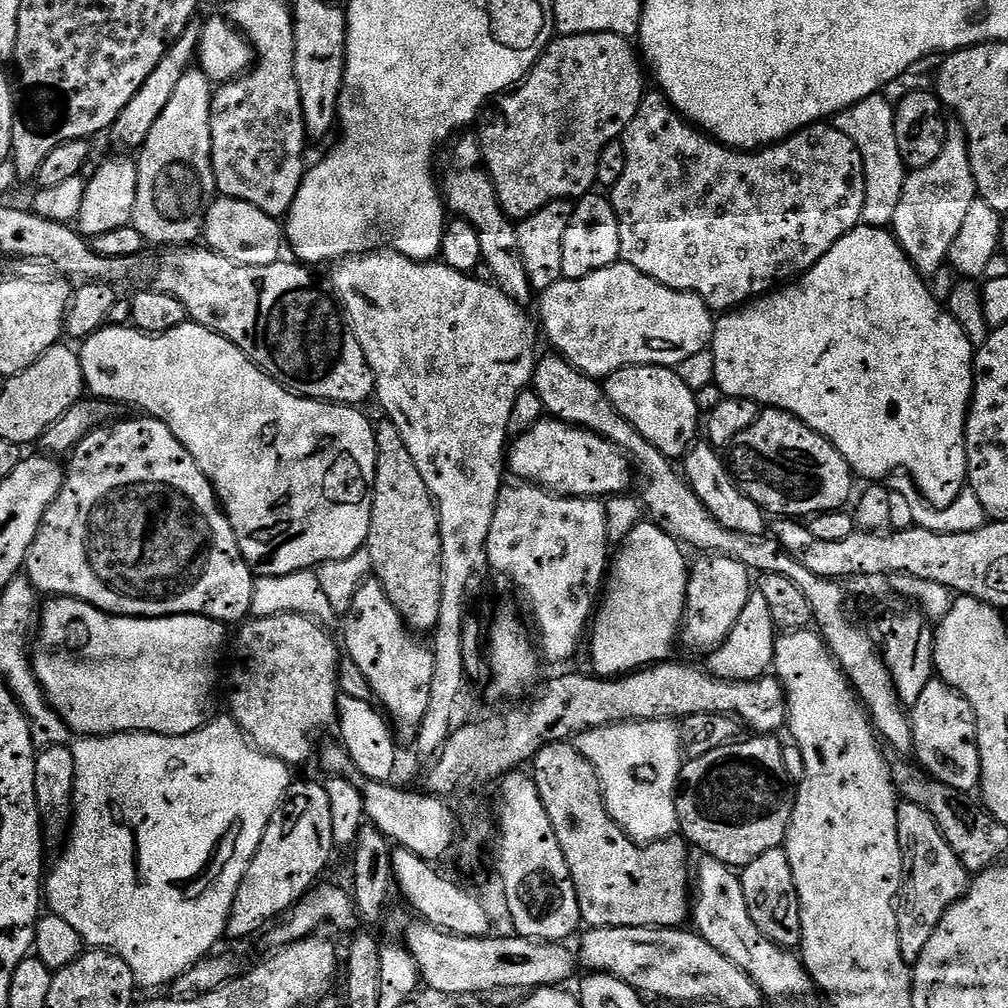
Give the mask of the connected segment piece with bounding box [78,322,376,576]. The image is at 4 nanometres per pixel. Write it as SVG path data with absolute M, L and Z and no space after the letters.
M185 322L161 336L148 336L131 326L105 326L99 328L93 336L89 336L78 348L82 362L85 389L95 399L115 400L118 404L131 406L137 404L141 413L154 420L163 420L164 425L186 446L194 462L198 463L202 474L216 491L216 499L228 516L230 526L236 535L238 546L244 555L244 561L252 567L256 576L281 576L315 569L331 560L350 558L368 542L370 530L370 514L372 513L372 487L376 473L376 434L372 422L361 413L361 409L339 405L335 402L306 399L288 392L276 380L270 378L261 368L238 347L224 336L210 331L201 324Z

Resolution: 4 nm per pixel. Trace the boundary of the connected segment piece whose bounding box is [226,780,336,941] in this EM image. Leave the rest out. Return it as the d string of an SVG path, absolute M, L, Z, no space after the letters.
M304 780L301 784L300 781L294 782L288 787L284 803L266 826L262 842L242 878L242 886L238 886L232 916L228 920L227 939L244 940L247 936L262 931L264 927L267 929L273 922L279 921L281 917L291 912L319 881L316 879L323 874L324 867L327 866L335 848L334 829L330 818L330 794L326 794L324 784L320 782L315 784L312 780Z

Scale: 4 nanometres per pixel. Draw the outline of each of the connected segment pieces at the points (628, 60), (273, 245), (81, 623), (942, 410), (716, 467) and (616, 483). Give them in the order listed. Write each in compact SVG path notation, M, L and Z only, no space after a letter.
M591 32L590 34L578 34L577 36L557 35L552 43L544 49L543 54L538 57L534 67L528 71L528 75L515 88L495 97L494 103L483 109L478 120L480 148L484 152L483 165L488 169L488 175L494 182L496 197L500 199L502 210L513 222L526 219L530 214L542 210L542 206L546 206L555 200L575 202L581 196L587 196L593 191L598 174L598 154L602 150L606 150L610 141L623 137L626 126L630 126L630 118L634 118L634 114L638 114L638 106L644 101L646 95L646 87L644 88L645 73L642 71L641 57L638 55L637 49L633 45L631 48L628 44L631 43L625 37L609 32Z
M220 196L208 206L202 240L212 251L222 254L222 258L230 258L230 262L238 262L242 266L270 266L282 258L280 247L285 247L286 232L277 217L258 210L258 206Z
M58 596L47 601L48 605L43 605L42 611L38 616L38 628L40 624L40 637L35 637L34 647L30 652L30 659L32 662L32 668L36 671L36 677L40 685L44 687L44 693L47 694L49 702L52 707L55 708L56 713L63 719L64 723L68 725L69 729L73 733L79 734L81 737L85 736L112 736L115 732L153 732L159 736L185 736L191 732L196 732L199 728L205 728L208 725L212 712L212 699L216 696L216 667L220 664L220 651L224 648L224 628L225 625L218 620L211 620L209 616L154 616L151 618L145 618L142 616L113 616L111 612L103 612L101 608L95 608L90 606L86 602L81 600L75 600L69 596Z
M865 223L851 228L809 272L795 282L789 282L779 290L721 315L712 330L710 351L714 354L714 382L725 396L750 398L762 406L780 408L806 422L806 426L822 434L835 446L857 477L865 476L868 482L880 482L903 470L912 477L925 500L935 508L950 506L966 488L968 459L964 449L964 427L968 408L972 404L972 388L976 385L974 349L966 330L951 316L947 307L934 298L929 281L916 271L888 228L875 228Z
M707 442L693 444L690 451L682 458L682 475L694 490L696 497L706 506L706 510L726 530L734 530L734 534L746 534L747 536L764 536L769 531L769 521L766 522L766 513L745 492L739 484L732 479L729 465L725 457L717 449Z
M545 418L539 420L526 434L515 437L506 448L506 468L516 475L515 479L545 488L558 496L578 497L580 499L611 498L627 493L634 484L634 468L631 461L620 448L584 428L573 428L560 420Z

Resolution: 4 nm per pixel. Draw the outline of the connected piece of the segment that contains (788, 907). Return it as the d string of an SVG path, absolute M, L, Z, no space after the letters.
M783 847L766 850L766 854L747 864L742 870L742 883L754 926L758 926L766 938L780 947L795 949L800 942L800 899L794 886L794 874L790 870L790 858L786 858Z

